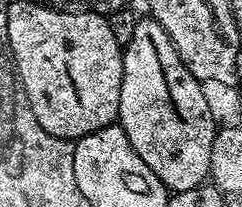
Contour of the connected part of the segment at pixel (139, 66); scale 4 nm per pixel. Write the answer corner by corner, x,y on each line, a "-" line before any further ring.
149,16
139,17
136,32
122,51
118,122
136,156
156,172
167,191
196,188
210,178
216,123
208,112
202,83
188,72
168,32

